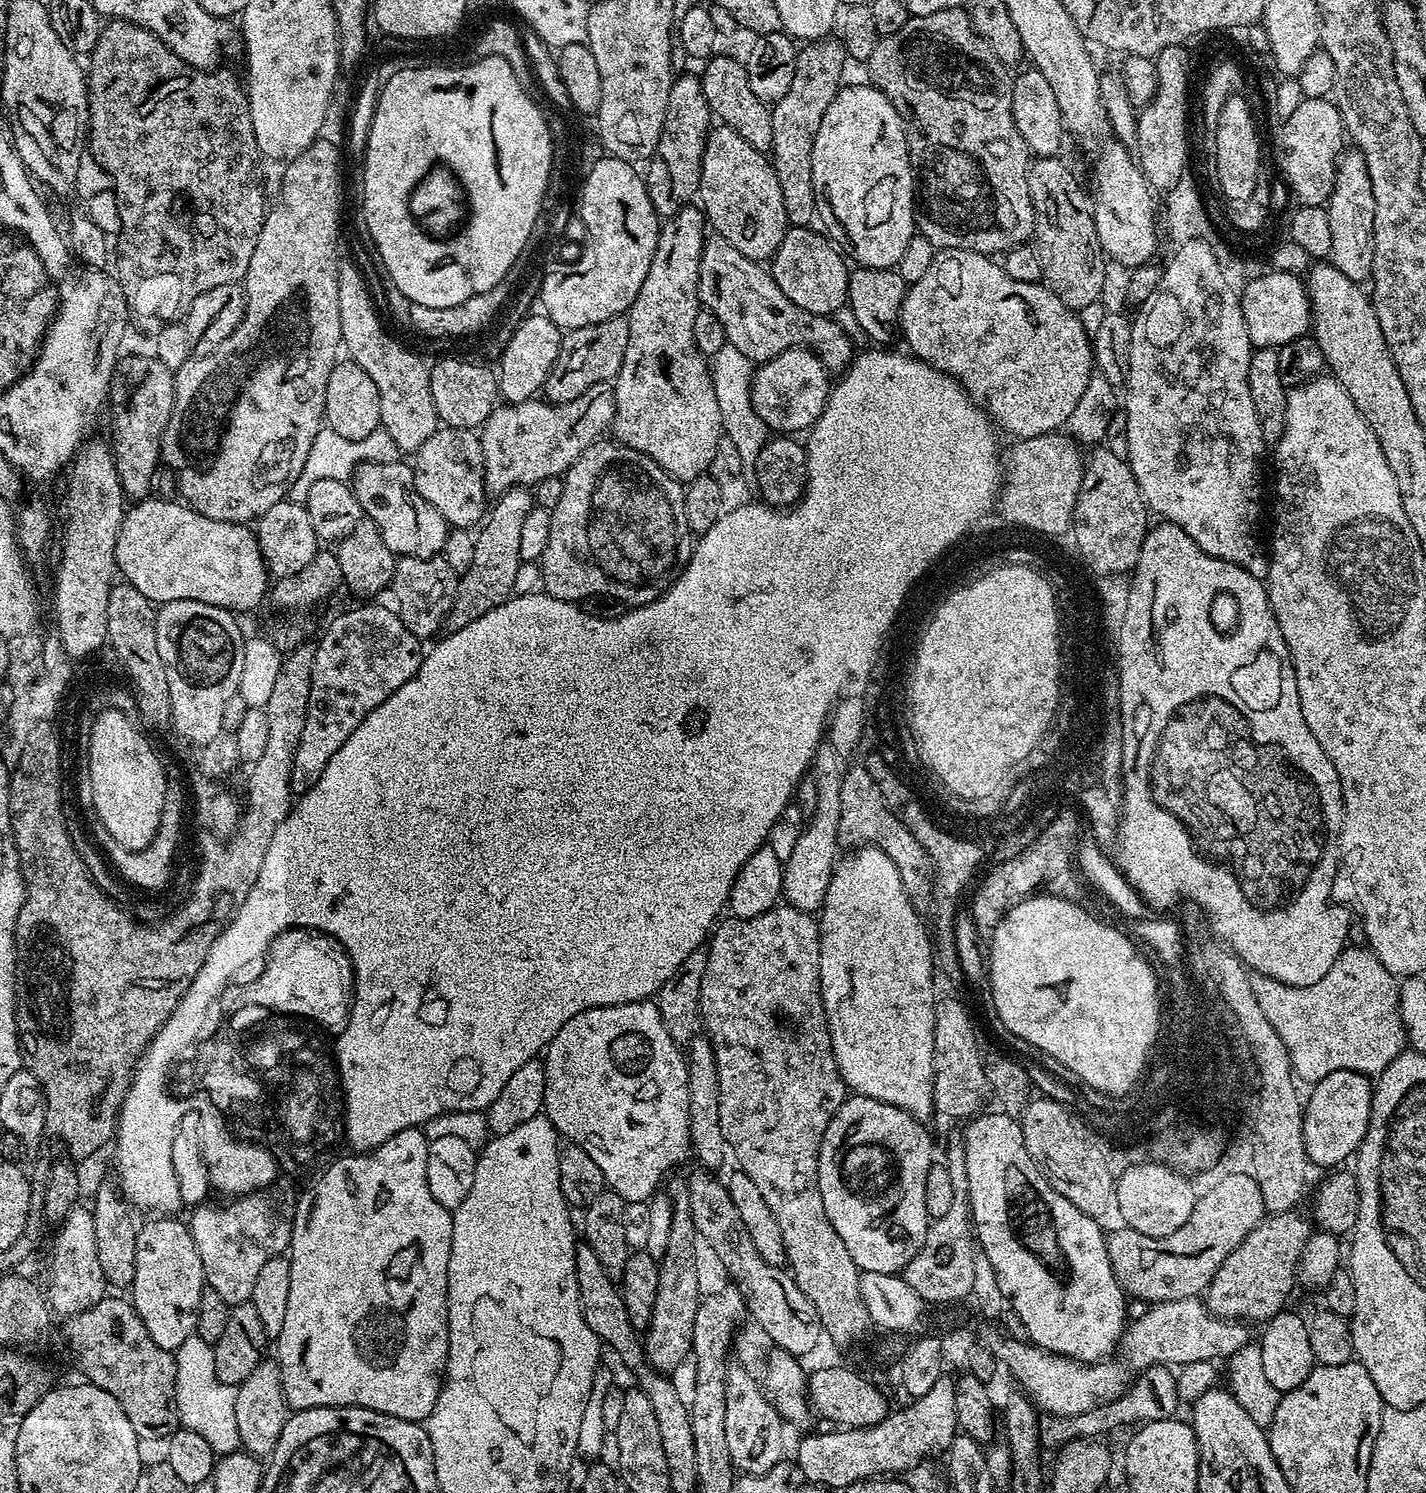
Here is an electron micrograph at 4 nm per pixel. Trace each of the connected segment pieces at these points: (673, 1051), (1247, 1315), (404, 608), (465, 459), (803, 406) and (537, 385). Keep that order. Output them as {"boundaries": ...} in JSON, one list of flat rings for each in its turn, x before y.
{"boundaries":[[[647,999,581,1010,578,1014,574,1014,574,1018,570,1018,570,1022,566,1022,566,1026,562,1026,562,1030,558,1030,558,1034,554,1034,542,1059,546,1074,543,1115,547,1116,550,1123,556,1127,557,1133,565,1141,578,1145,582,1150,586,1150,586,1154,590,1154,590,1158,594,1158,598,1170,602,1170,605,1185,611,1191,617,1192,629,1205,636,1204,639,1200,651,1201,654,1193,659,1189,656,1187,659,1186,660,1179,662,1179,661,1184,665,1179,664,1172,670,1171,675,1164,682,1163,684,1159,689,1159,692,1150,690,1110,688,1109,688,1062,681,1047,667,1033,658,1004]],[[1287,1211,1269,1215,1267,1218,1255,1224,1246,1234,1246,1238,1233,1250,1218,1266,1218,1270,1212,1275,1206,1289,1206,1307,1212,1316,1220,1320,1260,1320,1267,1322,1276,1316,1285,1307,1288,1300,1288,1291,1296,1277,1296,1264,1300,1260,1300,1252,1306,1246,1310,1235,1310,1224,1307,1219,1295,1216,1295,1211]],[[401,556,397,559,396,568,392,571,388,585,378,593,379,603,384,605,410,634,424,642,427,636,440,630,445,616,448,615,449,597,444,596,444,580,440,577,440,568,435,559,422,557]],[[437,430,433,436,426,438,420,448,416,449,411,457,412,468,410,464,410,484,415,492,425,500,434,510,453,529,468,530,468,527,479,525,486,512,486,489,484,487,484,477,477,461,468,457,468,448,459,440,457,433,452,430]],[[791,348,759,365,753,371,751,375,753,414,765,429,773,428,776,431,773,433,796,434,792,432,800,431,803,433,811,429,822,414,829,388,829,377,822,374,817,357,807,349]],[[528,314,512,331,512,337,498,359,500,365,500,384,498,380,498,392,504,395,503,399,510,404,521,404,533,399,543,389,548,371,554,366,554,358,558,358,558,350,562,339,562,330,552,319,543,314]]]}

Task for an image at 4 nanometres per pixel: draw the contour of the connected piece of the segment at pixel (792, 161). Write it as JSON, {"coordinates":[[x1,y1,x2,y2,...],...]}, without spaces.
{"coordinates":[[831,39,805,43,796,54,794,78,790,82,790,90,786,90,783,98,775,101,770,108,772,114,770,160,774,165,776,176,780,179,780,189,784,192,784,208,788,212,788,219,796,226,808,226,813,223,811,220,814,220,814,201,806,187,806,153,814,135,814,122,819,121,826,106,836,96,838,85,841,83,840,56,842,60,839,43]]}

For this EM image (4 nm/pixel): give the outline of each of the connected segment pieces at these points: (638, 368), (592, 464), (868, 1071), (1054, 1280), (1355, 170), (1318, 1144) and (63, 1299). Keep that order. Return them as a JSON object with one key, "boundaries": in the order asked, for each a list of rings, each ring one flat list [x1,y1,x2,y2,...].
{"boundaries":[[[685,206,675,216,663,221,656,236,656,249,650,258,646,278,626,313,628,345,624,350,620,372,614,381,616,413,610,425,610,432,617,436,615,439,625,449,633,448,634,451,649,456,666,475,684,480,683,482,697,481,702,472,704,474,709,471,715,446,722,435,714,386,709,376,710,368,696,348,694,340,700,254,706,243,704,228,706,232,706,217,696,206]],[[604,443,591,444,562,477,561,498,550,512,552,521,548,524,546,548,538,561,539,579,543,591,556,600,579,602,591,596,603,596,612,602,625,600,628,606,649,604,667,592,682,564,676,557,678,516,672,513,671,502,658,485,652,484,650,477,631,472,620,457,621,449,615,443]],[[860,846,852,851,857,852,850,853,845,860,843,857,843,859,841,859,833,868,830,884,824,898,824,907,821,908,818,913,818,923,820,925,820,1003,824,1006,824,1017,828,1020,828,1037,832,1043,832,1053,836,1059,836,1068,840,1071,840,1077,844,1079,845,1085,847,1085,855,1095,874,1098,878,1102,889,1104,890,1106,898,1106,902,1110,909,1112,914,1119,924,1122,927,1121,927,1116,930,1114,933,1115,934,1112,932,1106,932,1063,934,1062,934,1014,936,1013,938,993,932,989,932,976,934,977,934,969,932,967,932,953,934,949,932,947,932,941,926,928,923,928,923,926,920,925,920,922,922,922,921,913,916,910,914,905,912,905,912,900,906,889,904,889,902,878,898,874,894,862,888,857,887,853,883,852,880,848,873,848,871,846]],[[1003,1110,995,1111,971,1117,962,1128,968,1183,966,1199,979,1251,990,1260,1003,1299,1020,1320,1023,1335,1032,1344,1072,1360,1103,1360,1115,1353,1124,1333,1126,1297,1113,1278,1104,1236,1096,1225,1099,1223,1070,1206,1040,1175,1024,1145,1019,1119]],[[1356,154,1352,156,1341,155,1334,168,1334,179,1330,184,1330,191,1326,196,1326,205,1324,216,1328,219,1328,234,1326,230,1326,250,1330,255,1330,263,1335,266,1342,274,1353,278,1359,277,1359,272,1366,268,1366,253,1370,248,1370,220,1366,215,1366,201,1371,197,1372,187,1368,181,1368,172,1364,169,1361,157]],[[1336,1070,1311,1085,1308,1104,1306,1100,1302,1108,1301,1138,1304,1140,1305,1154,1313,1165,1321,1164,1331,1169,1343,1165,1340,1163,1355,1153,1368,1125,1372,1107,1371,1085,1363,1073,1350,1070]],[[77,1206,62,1221,59,1221,56,1237,52,1240,52,1257,48,1260,48,1288,46,1284,46,1299,53,1309,56,1308,64,1315,64,1318,76,1316,79,1312,85,1312,90,1306,104,1299,106,1285,102,1274,102,1265,98,1263,98,1249,94,1243,94,1222,92,1213,87,1207]]]}

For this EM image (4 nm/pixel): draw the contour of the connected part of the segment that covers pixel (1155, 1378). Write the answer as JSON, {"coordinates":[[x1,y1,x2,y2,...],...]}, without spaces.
{"coordinates":[[1156,1365,1139,1373,1115,1400,1101,1402,1094,1410,1070,1416,1041,1415,1038,1421,1039,1445,1043,1449,1056,1450,1072,1440,1092,1440,1100,1438,1100,1435,1116,1430,1120,1426,1139,1425,1148,1416,1159,1416,1161,1420,1169,1420,1176,1414,1176,1406,1179,1404,1175,1373,1167,1365]]}

